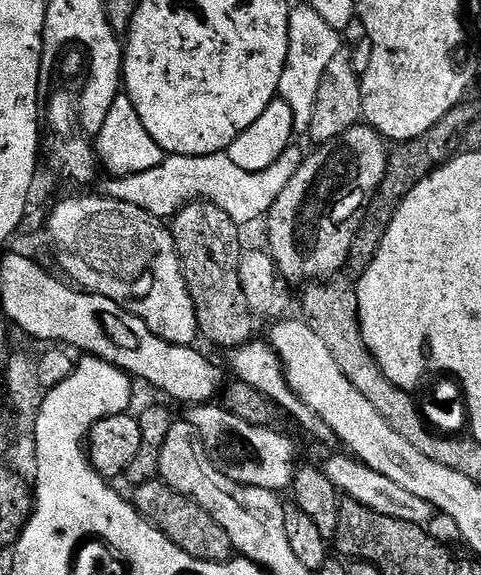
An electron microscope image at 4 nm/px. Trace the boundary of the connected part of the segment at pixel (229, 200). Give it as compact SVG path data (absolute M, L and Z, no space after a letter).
M292 143L268 169L250 173L241 171L241 167L237 167L237 163L233 163L226 152L200 157L167 155L157 167L149 171L107 179L101 193L105 197L133 203L160 219L174 218L190 202L208 201L211 205L221 207L221 211L225 211L225 215L229 215L229 219L233 219L236 225L246 227L258 217L259 220L266 218L273 203L277 203L277 195L285 191L285 183L289 183L289 179L297 175L297 167L301 167L304 156L305 149L298 143Z

